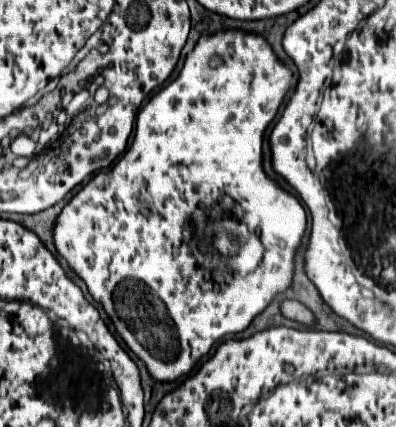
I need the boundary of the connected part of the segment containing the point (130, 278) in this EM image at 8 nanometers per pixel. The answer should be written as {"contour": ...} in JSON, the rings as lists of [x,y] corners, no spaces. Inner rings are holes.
{"contour":[[[221,30],[221,32],[215,32],[215,34],[203,34],[197,42],[197,46],[193,48],[193,52],[187,54],[185,58],[185,64],[179,72],[179,76],[169,82],[163,90],[159,90],[147,104],[145,108],[139,112],[137,116],[137,130],[135,130],[135,138],[131,142],[131,146],[127,148],[127,152],[115,162],[113,168],[109,168],[107,172],[99,172],[95,174],[87,186],[83,186],[69,202],[67,206],[61,210],[61,214],[57,216],[55,220],[55,226],[53,226],[53,242],[55,242],[55,248],[59,252],[59,256],[63,256],[67,260],[67,264],[71,266],[71,270],[87,284],[89,288],[89,294],[103,306],[103,310],[107,312],[107,316],[111,318],[117,334],[123,338],[123,342],[145,362],[147,366],[147,372],[153,380],[157,382],[173,382],[185,374],[189,374],[197,362],[213,348],[213,344],[217,344],[223,336],[227,334],[239,334],[243,332],[257,314],[261,314],[277,294],[285,292],[287,288],[291,288],[293,284],[293,272],[295,272],[295,254],[301,246],[301,240],[305,236],[305,228],[307,228],[307,212],[301,204],[301,200],[297,196],[293,196],[291,192],[283,190],[281,184],[273,178],[267,176],[265,168],[263,168],[263,136],[265,136],[265,130],[267,126],[271,124],[271,120],[275,118],[287,90],[291,88],[291,78],[293,78],[293,72],[289,66],[285,66],[277,54],[273,52],[273,46],[261,36],[261,34],[251,34],[251,32],[243,32],[243,30]],[[211,56],[223,56],[225,62],[223,66],[217,66],[217,68],[211,68],[209,66],[209,60]],[[223,194],[229,194],[231,198],[235,198],[237,206],[235,206],[235,214],[241,222],[245,222],[249,226],[249,230],[257,230],[261,232],[261,240],[265,244],[265,256],[263,256],[263,262],[259,264],[259,268],[251,274],[247,274],[245,278],[237,276],[233,272],[223,276],[221,280],[215,280],[203,266],[197,266],[197,260],[195,260],[195,248],[191,248],[191,242],[193,242],[193,236],[189,232],[183,230],[183,224],[185,220],[191,216],[191,212],[201,206],[201,208],[211,208],[213,202],[217,204],[221,200]]]}

